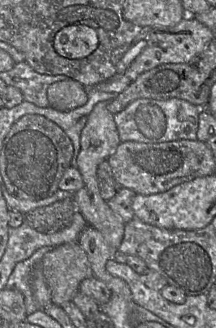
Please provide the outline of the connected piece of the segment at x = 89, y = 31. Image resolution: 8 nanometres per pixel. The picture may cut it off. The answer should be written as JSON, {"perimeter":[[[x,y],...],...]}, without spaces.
{"perimeter":[[[86,25],[64,27],[56,33],[53,41],[55,51],[67,58],[89,55],[96,50],[98,44],[96,30]]]}

